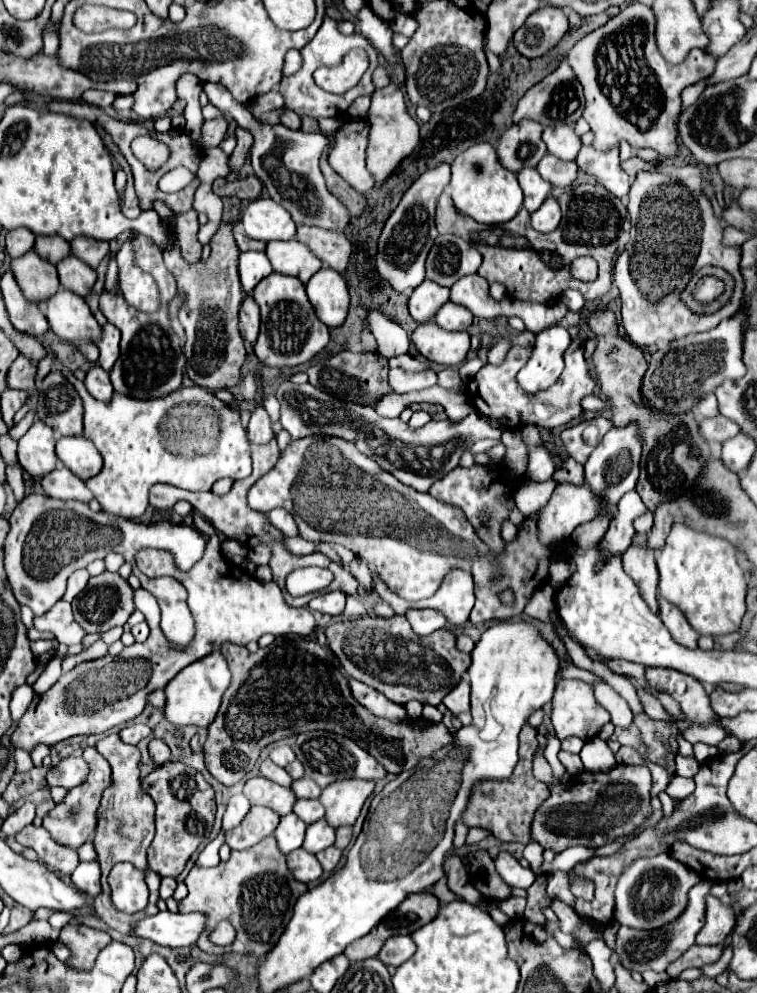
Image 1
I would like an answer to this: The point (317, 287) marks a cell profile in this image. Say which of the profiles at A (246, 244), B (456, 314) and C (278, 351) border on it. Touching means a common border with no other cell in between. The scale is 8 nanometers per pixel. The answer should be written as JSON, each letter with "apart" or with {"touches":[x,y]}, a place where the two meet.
{"A":"apart","B":"apart","C":{"touches":[314,309]}}

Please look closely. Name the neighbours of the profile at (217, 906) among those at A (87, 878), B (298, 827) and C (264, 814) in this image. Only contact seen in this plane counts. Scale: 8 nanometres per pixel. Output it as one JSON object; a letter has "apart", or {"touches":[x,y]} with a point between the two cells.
{"A":"apart","B":{"touches":[278,846]},"C":{"touches":[253,844]}}

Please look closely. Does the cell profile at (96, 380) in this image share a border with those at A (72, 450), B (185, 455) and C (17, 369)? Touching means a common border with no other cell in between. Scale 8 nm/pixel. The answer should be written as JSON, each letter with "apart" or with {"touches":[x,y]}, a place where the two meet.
{"A":"apart","B":{"touches":[94,397]},"C":"apart"}

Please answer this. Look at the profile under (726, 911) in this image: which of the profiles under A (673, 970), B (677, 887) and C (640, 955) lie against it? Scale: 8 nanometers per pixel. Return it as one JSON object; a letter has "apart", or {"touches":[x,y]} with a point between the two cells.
{"A":{"touches":[707,945]},"B":"apart","C":{"touches":[704,918]}}

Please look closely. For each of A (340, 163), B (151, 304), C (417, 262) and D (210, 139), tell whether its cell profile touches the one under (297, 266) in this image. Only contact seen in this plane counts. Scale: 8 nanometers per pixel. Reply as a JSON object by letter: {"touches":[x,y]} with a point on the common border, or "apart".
{"A":"apart","B":"apart","C":"apart","D":"apart"}

